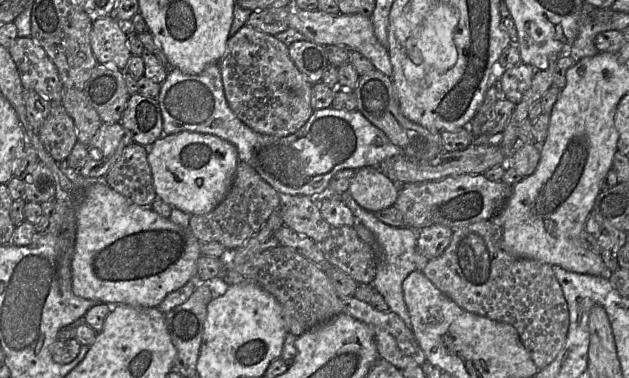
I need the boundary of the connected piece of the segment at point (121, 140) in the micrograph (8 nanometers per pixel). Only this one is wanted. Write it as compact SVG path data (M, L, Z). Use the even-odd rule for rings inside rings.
M102 123L87 146L86 160L78 173L85 178L103 179L124 148L132 143L131 133L120 123Z

